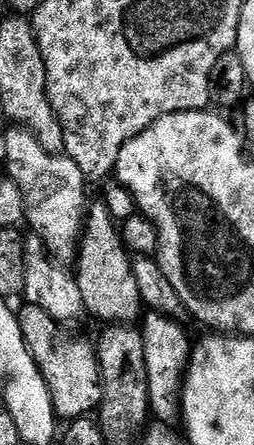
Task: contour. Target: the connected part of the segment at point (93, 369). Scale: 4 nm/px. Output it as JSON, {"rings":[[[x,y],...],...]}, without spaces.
{"rings":[[[28,303],[24,308],[19,308],[18,318],[24,340],[28,342],[28,350],[40,366],[48,388],[52,390],[52,403],[56,407],[57,416],[64,421],[91,416],[104,402],[102,367],[97,358],[92,355],[85,356],[82,367],[81,361],[78,360],[80,358],[68,355],[63,344],[58,341],[56,343],[57,321],[36,303]]]}

